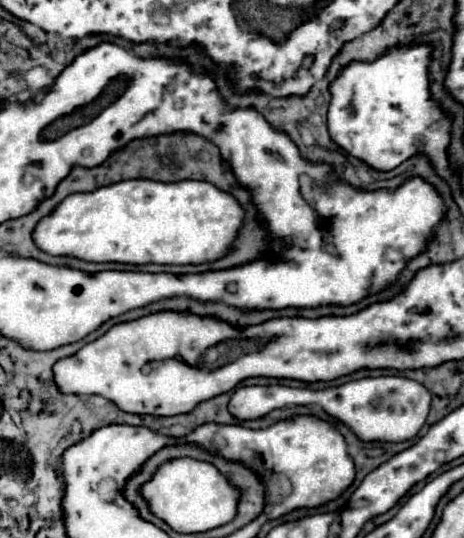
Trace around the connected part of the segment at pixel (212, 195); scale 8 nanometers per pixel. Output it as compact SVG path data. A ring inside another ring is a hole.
M124 180L88 194L70 194L50 216L46 216L46 220L40 220L34 230L34 242L48 254L66 254L84 258L88 262L126 262L133 265L148 262L159 265L202 264L216 260L230 250L242 218L244 212L238 202L230 194L206 182L182 180L166 184L156 180Z

